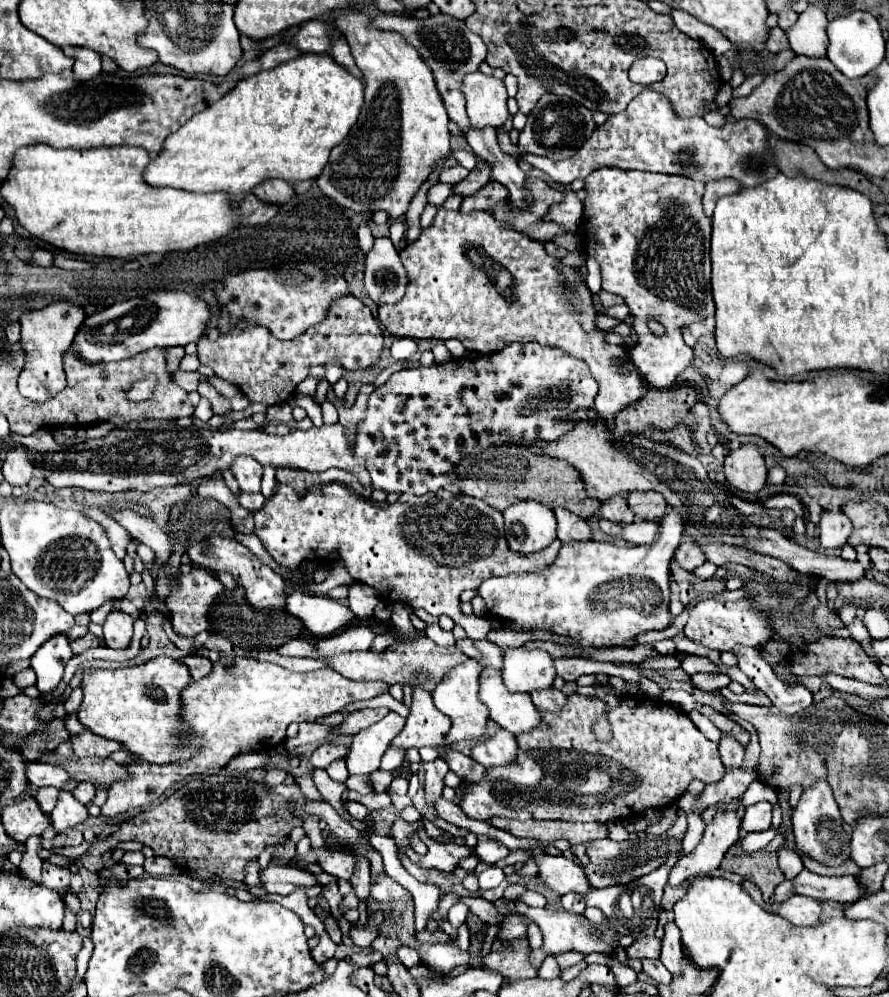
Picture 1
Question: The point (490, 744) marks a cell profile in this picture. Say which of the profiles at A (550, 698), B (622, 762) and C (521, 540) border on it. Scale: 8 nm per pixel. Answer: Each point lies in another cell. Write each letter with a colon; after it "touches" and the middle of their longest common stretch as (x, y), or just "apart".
A: apart
B: touches (511, 761)
C: apart

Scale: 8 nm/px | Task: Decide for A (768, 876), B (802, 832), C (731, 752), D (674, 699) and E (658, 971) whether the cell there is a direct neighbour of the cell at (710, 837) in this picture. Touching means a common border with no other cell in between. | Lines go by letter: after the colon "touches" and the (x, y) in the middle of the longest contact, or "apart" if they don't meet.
A: touches (728, 850)
B: apart
C: apart
D: apart
E: apart

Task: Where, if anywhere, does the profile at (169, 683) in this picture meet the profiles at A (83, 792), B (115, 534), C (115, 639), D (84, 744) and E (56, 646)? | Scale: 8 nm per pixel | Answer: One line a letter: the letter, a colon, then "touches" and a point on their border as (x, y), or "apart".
A: apart
B: apart
C: apart
D: touches (104, 737)
E: apart

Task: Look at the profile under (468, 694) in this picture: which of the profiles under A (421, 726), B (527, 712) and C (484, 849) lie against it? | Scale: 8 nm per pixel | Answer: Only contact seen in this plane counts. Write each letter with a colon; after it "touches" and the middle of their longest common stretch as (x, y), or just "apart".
A: touches (443, 714)
B: touches (479, 697)
C: apart

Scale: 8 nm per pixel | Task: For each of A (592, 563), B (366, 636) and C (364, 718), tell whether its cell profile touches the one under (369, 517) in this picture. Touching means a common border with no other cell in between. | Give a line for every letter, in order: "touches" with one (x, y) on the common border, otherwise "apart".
A: touches (521, 572)
B: apart
C: apart

